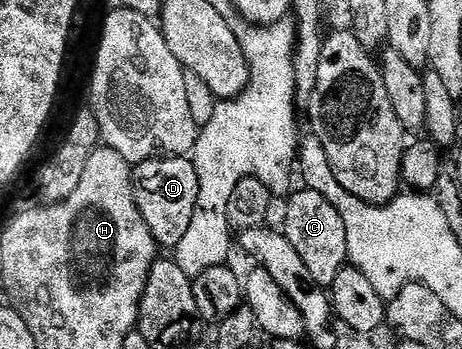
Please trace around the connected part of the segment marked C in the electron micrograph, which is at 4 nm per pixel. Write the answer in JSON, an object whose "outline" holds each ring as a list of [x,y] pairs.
{"outline":[[[306,188],[297,190],[286,199],[288,200],[287,219],[284,220],[283,226],[281,225],[282,233],[287,235],[289,244],[297,248],[297,256],[305,260],[305,268],[309,268],[309,276],[313,276],[317,285],[330,288],[333,280],[337,280],[337,272],[341,272],[349,262],[345,224],[337,208],[333,208],[333,204],[329,204],[329,200],[321,196],[321,192],[313,192]]]}

